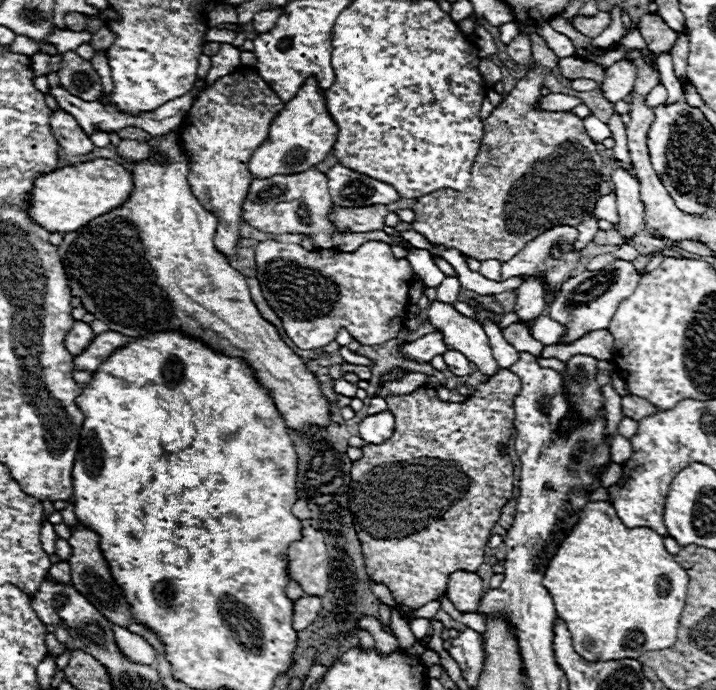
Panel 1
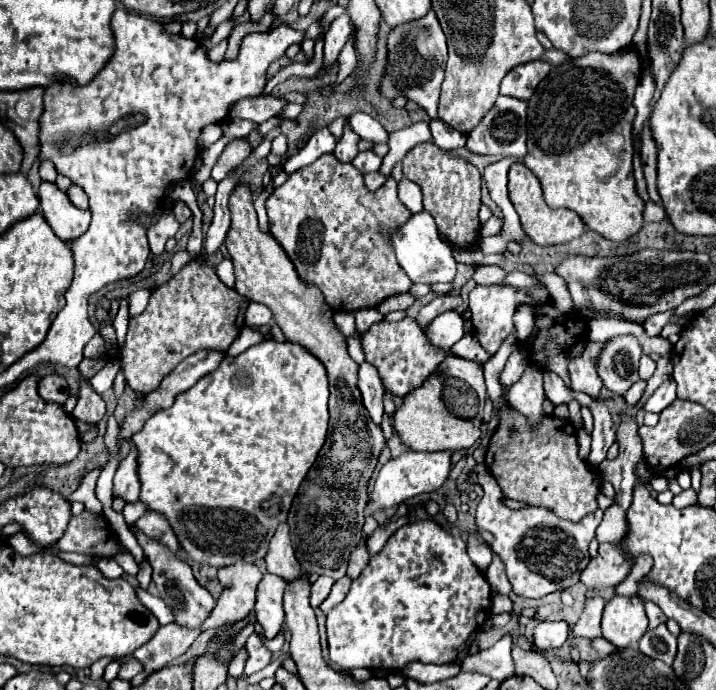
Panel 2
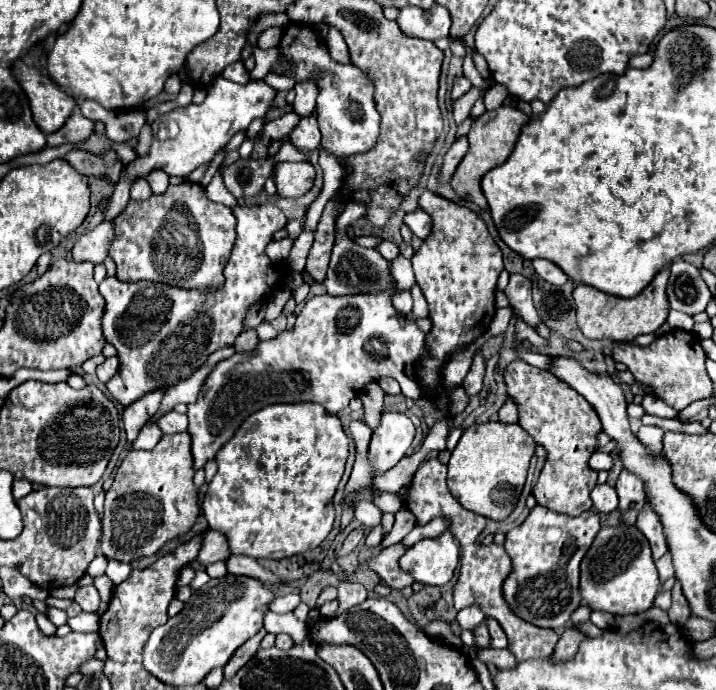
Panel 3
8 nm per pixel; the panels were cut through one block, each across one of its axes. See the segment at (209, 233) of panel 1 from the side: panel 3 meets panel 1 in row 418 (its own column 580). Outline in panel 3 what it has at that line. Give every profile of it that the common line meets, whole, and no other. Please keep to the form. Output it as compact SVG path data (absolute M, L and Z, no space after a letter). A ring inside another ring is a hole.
M662 268L656 278L636 296L636 298L616 298L610 294L604 294L592 286L578 284L574 288L574 300L576 300L576 316L578 316L578 328L586 338L592 340L606 340L606 342L630 342L640 334L652 334L656 332L668 318L670 304L666 296L666 282L670 276L670 268Z

